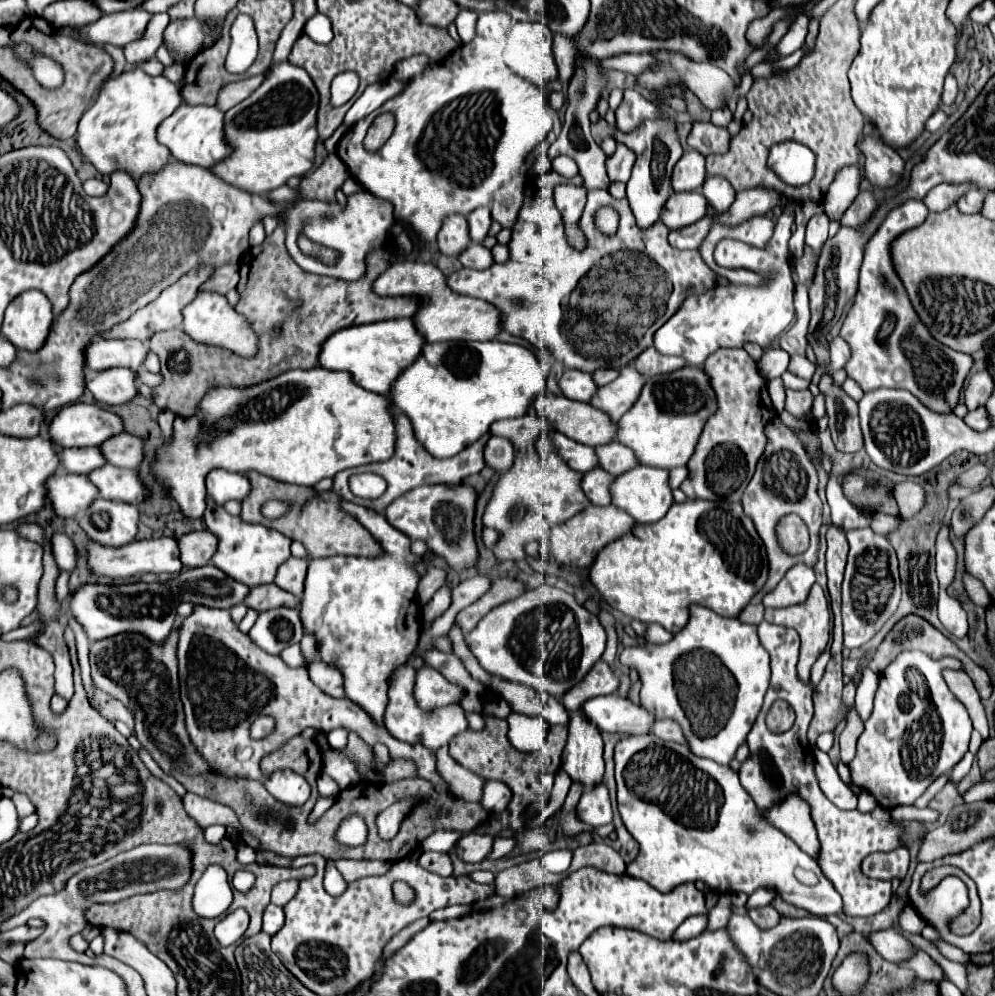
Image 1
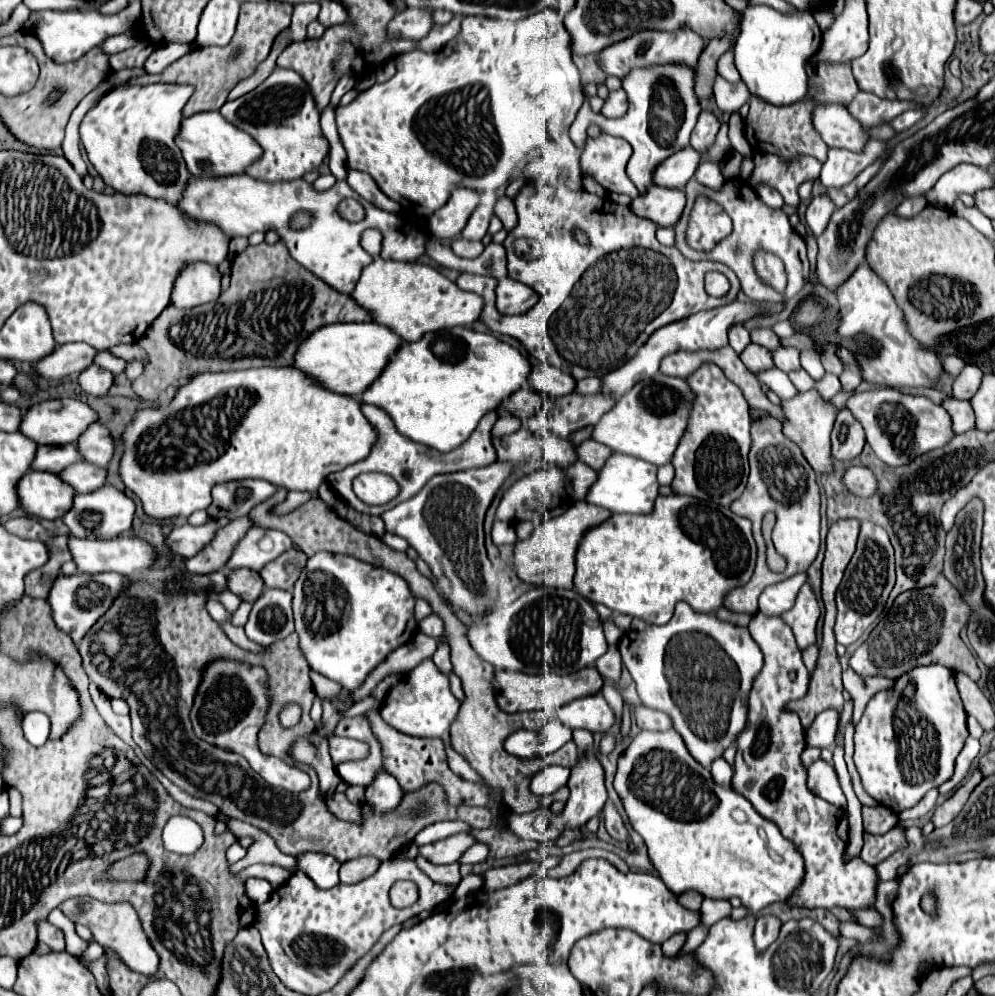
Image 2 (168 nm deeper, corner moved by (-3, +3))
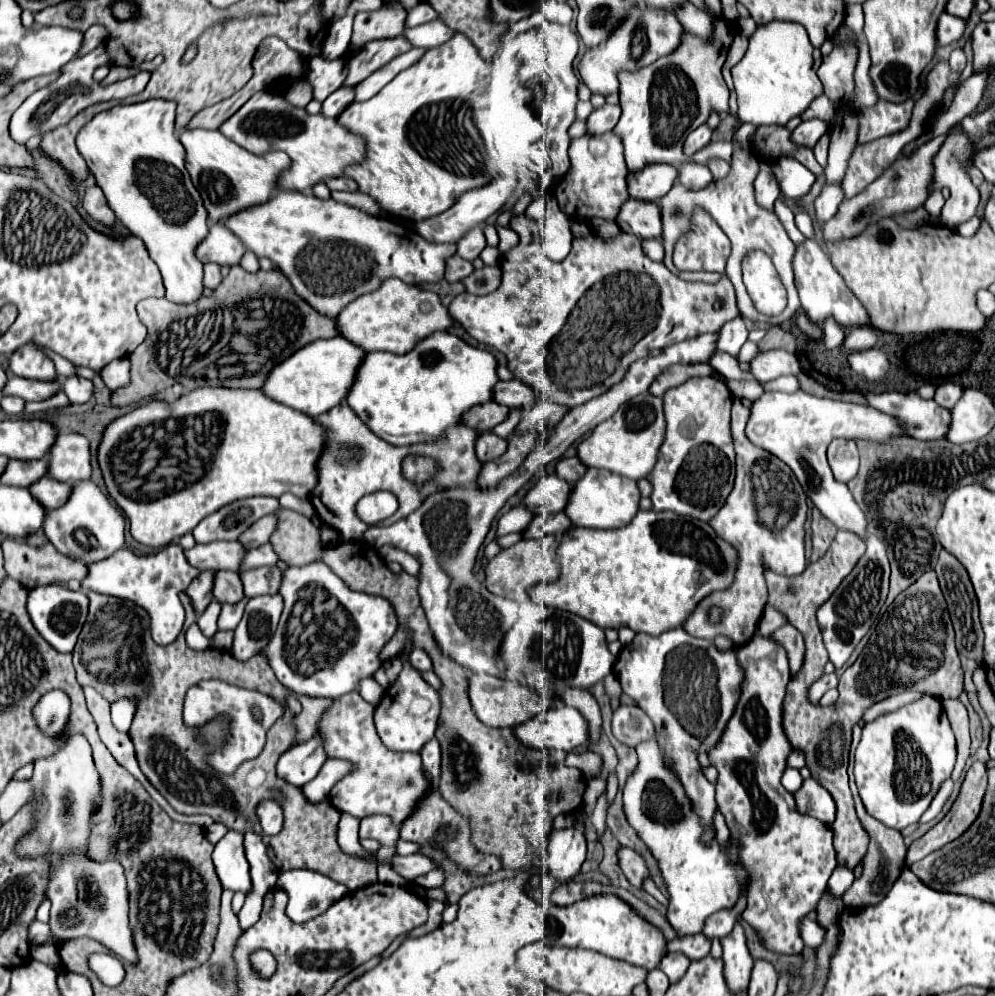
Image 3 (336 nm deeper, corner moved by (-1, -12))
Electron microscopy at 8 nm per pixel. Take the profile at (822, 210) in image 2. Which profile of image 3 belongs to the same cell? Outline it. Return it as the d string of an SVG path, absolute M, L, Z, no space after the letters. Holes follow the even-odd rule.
M825 185L821 195L815 199L815 219L823 225L829 221L835 213L839 203L843 201L843 191L839 185Z

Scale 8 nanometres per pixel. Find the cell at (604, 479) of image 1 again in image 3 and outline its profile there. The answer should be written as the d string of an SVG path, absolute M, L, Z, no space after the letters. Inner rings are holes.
M547 475L534 484L533 489L525 495L523 503L533 511L534 515L545 516L548 514L565 511L573 485L559 479L557 475Z

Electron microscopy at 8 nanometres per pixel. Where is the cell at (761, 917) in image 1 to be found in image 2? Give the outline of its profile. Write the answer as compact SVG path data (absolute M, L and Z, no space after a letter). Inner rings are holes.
M765 916L761 918L761 922L755 924L755 932L753 932L753 940L755 940L755 948L759 952L767 950L779 936L779 928L781 922L775 916Z

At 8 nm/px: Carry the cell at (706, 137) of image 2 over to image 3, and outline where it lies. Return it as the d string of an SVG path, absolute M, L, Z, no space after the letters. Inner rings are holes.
M701 125L699 129L695 129L693 133L689 133L687 135L687 139L685 139L685 147L683 147L683 151L685 151L685 155L693 155L695 151L699 151L699 149L703 149L705 145L709 145L711 143L711 129L709 129L709 125Z

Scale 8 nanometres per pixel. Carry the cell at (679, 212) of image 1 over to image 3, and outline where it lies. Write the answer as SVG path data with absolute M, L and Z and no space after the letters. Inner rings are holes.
M627 199L615 219L621 231L641 239L661 239L663 221L657 203L639 203L639 199Z

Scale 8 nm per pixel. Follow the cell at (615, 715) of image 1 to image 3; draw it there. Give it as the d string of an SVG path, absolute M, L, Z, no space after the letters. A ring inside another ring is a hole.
M567 705L543 711L513 731L523 745L545 751L573 751L575 747L589 741L589 727L585 717L575 707Z

